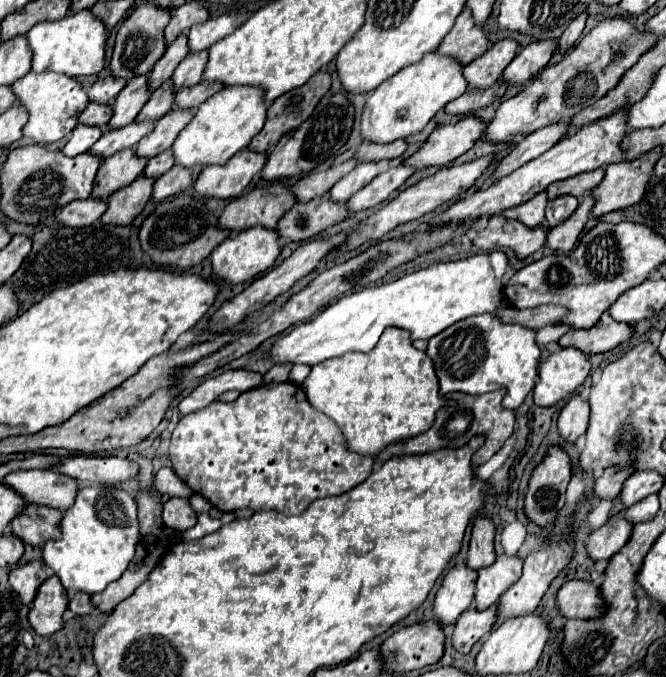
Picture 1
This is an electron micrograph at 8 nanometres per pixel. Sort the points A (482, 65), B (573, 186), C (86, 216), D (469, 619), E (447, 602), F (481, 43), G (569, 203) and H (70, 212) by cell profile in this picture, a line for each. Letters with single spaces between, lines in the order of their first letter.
A
B
C H
D
E
F
G

